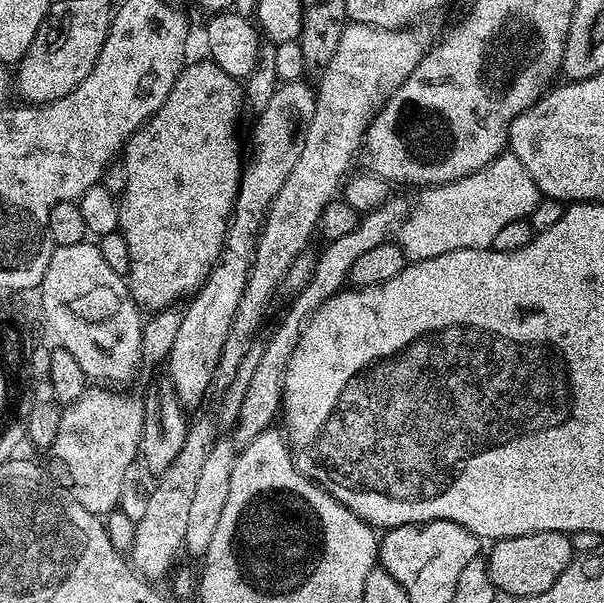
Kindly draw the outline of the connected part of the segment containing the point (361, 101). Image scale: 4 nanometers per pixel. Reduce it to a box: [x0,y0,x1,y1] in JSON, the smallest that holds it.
[214,22,430,392]

